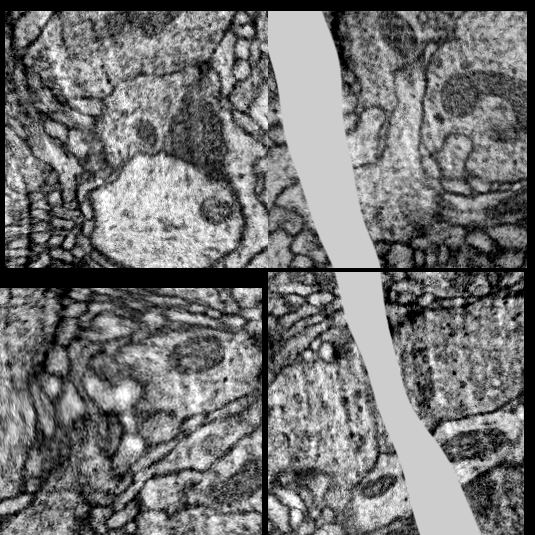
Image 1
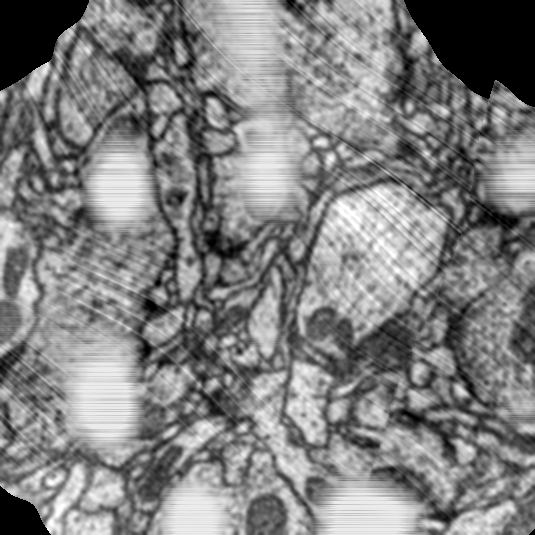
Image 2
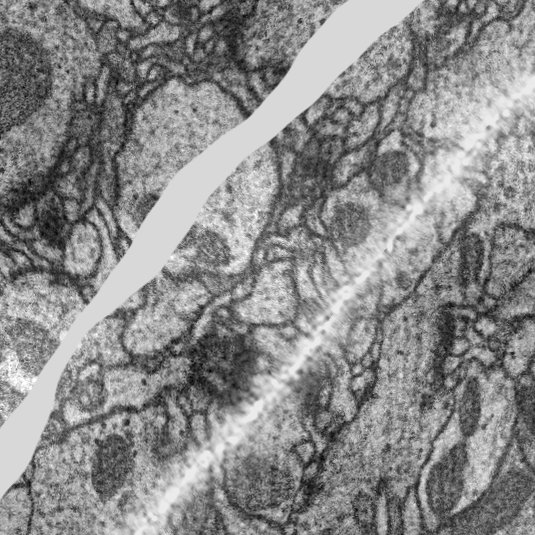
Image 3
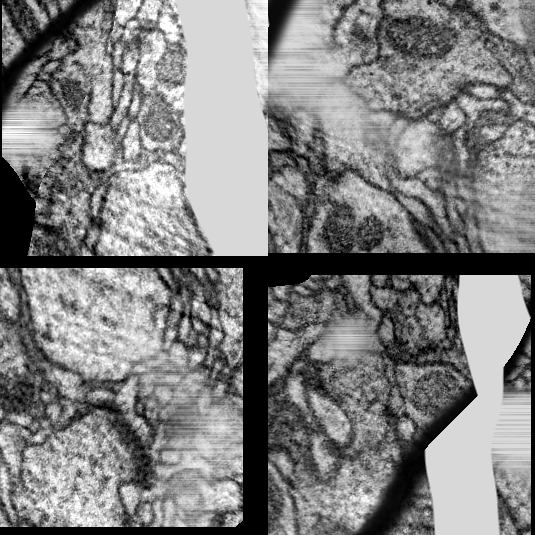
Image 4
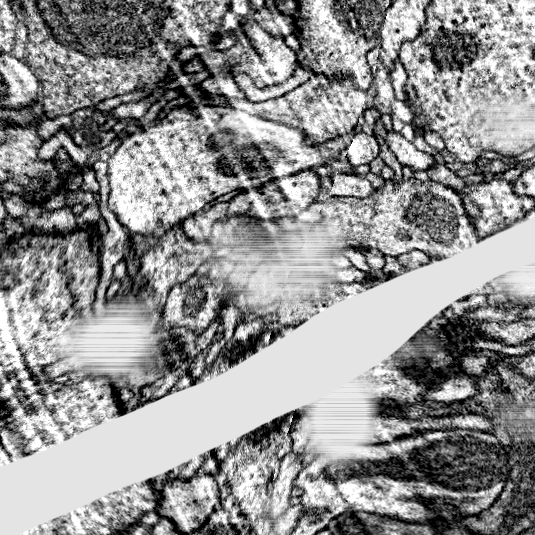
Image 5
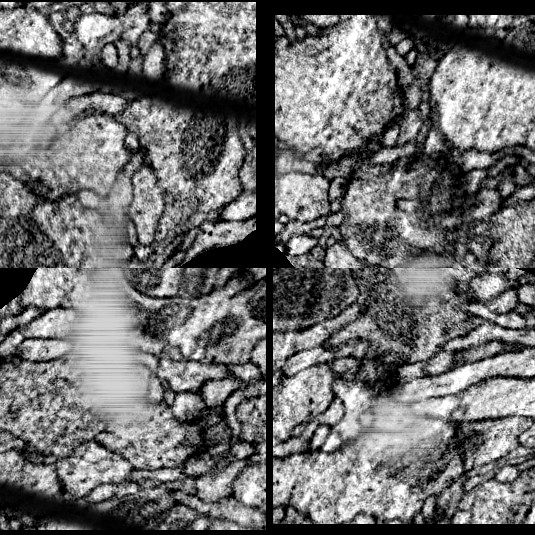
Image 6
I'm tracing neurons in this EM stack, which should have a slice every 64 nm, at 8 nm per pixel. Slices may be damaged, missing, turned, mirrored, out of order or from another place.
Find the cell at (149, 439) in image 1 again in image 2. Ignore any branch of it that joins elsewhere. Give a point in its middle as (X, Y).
(215, 141)

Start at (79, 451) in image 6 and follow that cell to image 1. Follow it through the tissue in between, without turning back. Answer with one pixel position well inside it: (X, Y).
(165, 494)

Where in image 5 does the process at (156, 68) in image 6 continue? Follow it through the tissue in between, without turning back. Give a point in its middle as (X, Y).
(399, 108)

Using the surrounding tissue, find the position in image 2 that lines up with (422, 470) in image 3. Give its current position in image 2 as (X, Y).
(36, 320)

